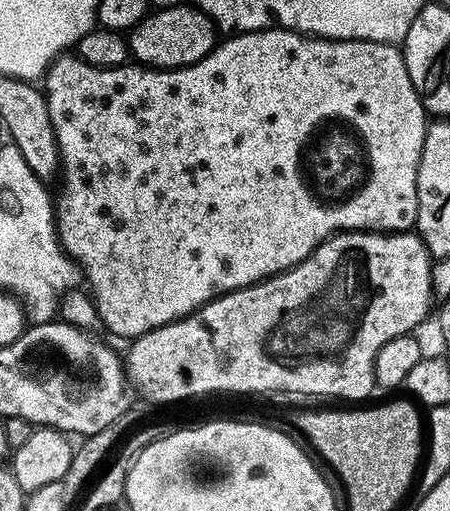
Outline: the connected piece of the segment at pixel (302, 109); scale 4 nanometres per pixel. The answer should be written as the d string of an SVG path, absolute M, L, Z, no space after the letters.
M275 28L226 36L206 57L181 69L155 69L140 63L100 69L76 55L61 55L43 78L43 92L57 150L61 152L61 194L55 197L57 239L83 270L84 280L85 277L89 280L88 292L97 309L98 322L117 337L136 339L161 325L188 317L225 293L283 273L292 265L301 264L325 238L335 233L409 231L417 224L417 168L427 114L411 83L411 75L407 75L405 54L396 44L329 41L326 37L307 37L290 29Z

